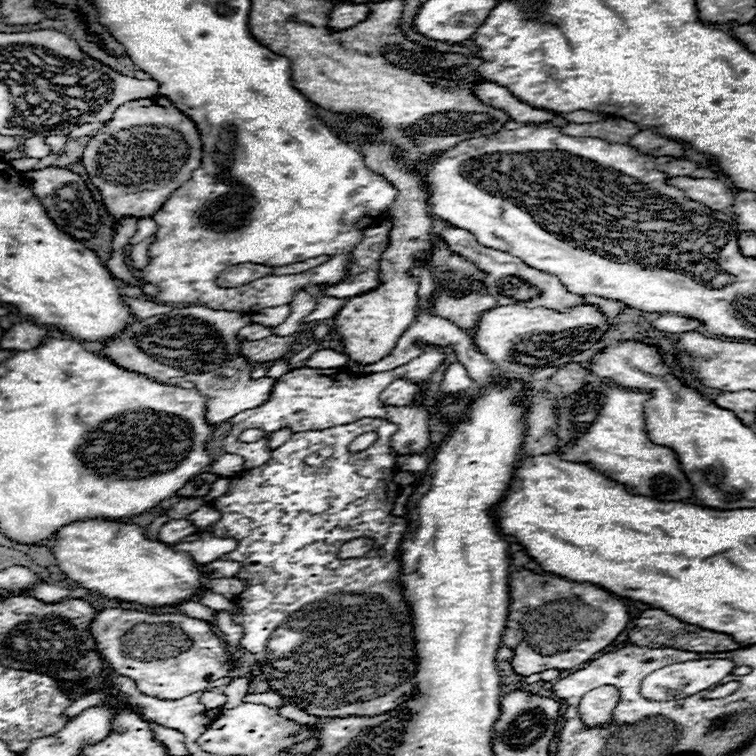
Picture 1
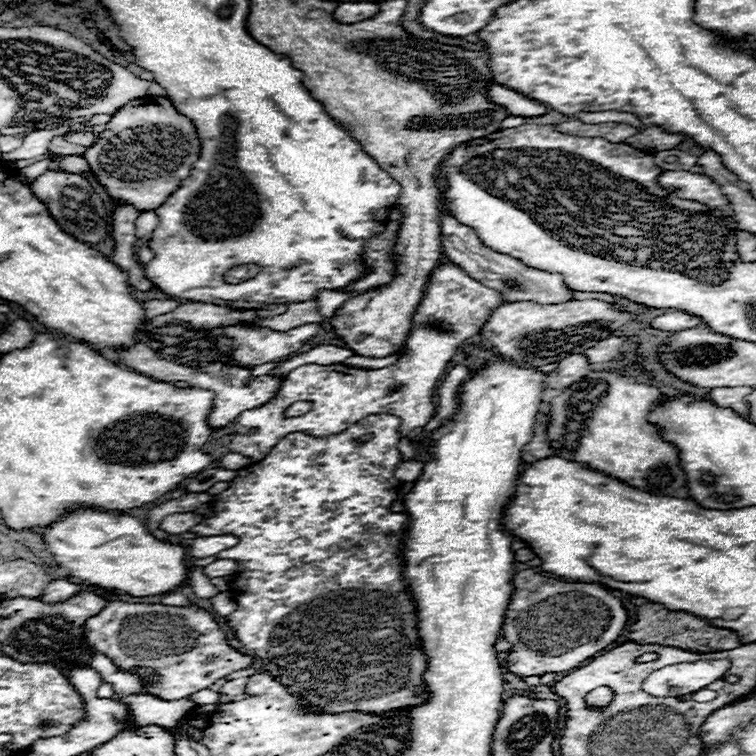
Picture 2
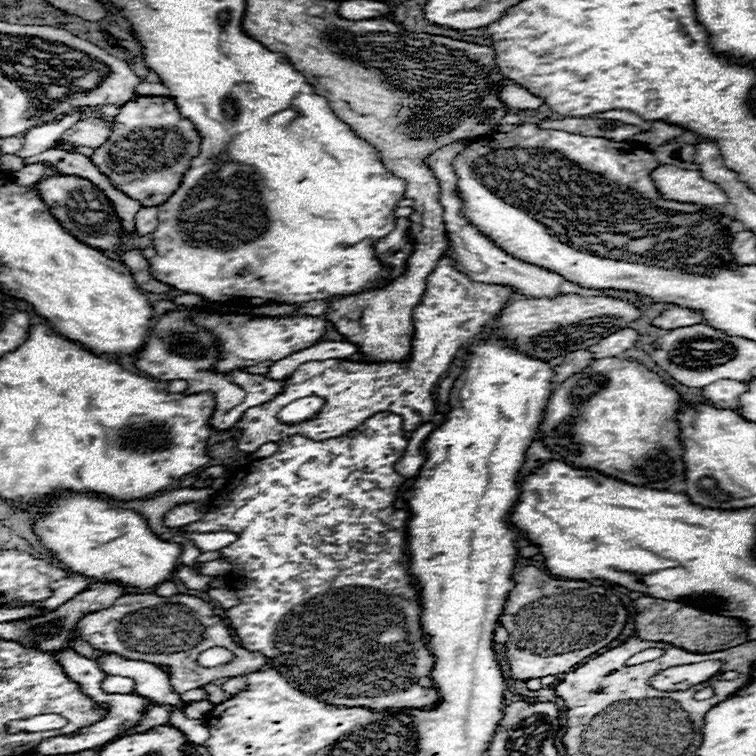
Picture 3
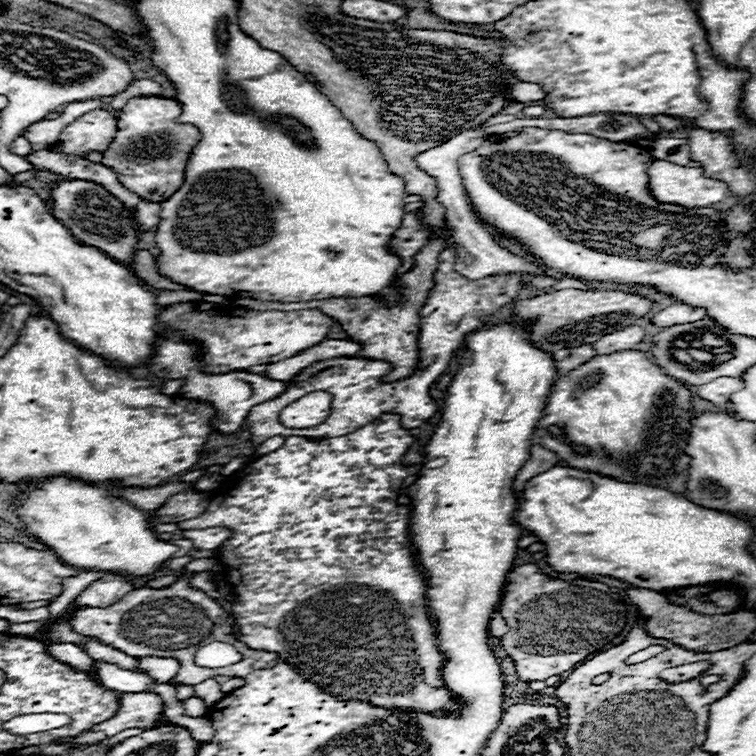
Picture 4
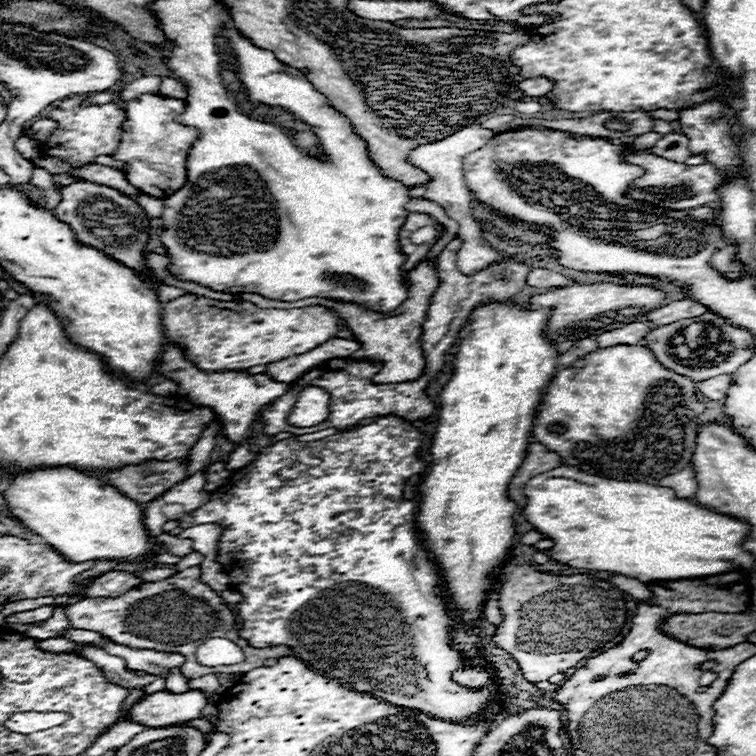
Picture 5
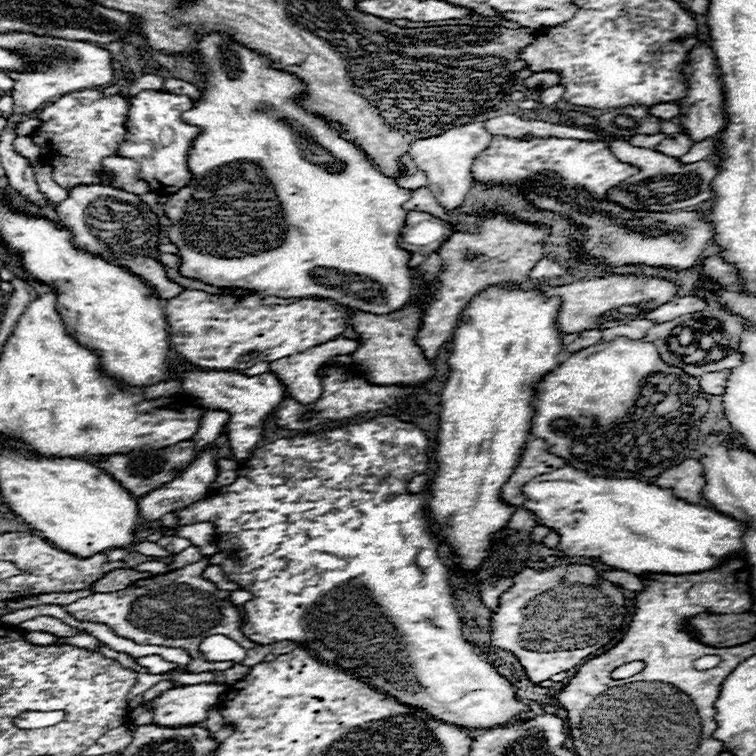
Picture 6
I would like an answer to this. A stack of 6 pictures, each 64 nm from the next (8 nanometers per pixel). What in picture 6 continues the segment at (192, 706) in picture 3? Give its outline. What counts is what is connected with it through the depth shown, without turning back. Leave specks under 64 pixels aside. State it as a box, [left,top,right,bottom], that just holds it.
[148,684,226,728]

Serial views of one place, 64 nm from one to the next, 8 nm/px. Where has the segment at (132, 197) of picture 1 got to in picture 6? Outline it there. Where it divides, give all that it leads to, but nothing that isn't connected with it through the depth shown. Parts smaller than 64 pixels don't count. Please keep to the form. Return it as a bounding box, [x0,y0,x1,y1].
[118,90,200,194]

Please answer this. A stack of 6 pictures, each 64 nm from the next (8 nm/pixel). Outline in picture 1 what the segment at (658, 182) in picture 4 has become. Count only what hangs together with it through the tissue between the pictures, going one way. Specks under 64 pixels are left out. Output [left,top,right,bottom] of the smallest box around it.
[668,178,734,210]

